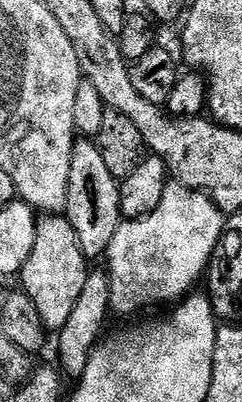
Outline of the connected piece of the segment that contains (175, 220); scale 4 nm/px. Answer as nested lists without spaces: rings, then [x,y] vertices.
[[[178,182],[168,183],[163,189],[163,197],[149,215],[141,220],[124,219],[113,234],[105,253],[105,271],[111,286],[111,308],[119,312],[139,312],[142,308],[151,308],[154,304],[171,304],[182,301],[192,291],[195,283],[200,283],[206,273],[211,255],[223,237],[224,213],[204,192],[186,188]]]

